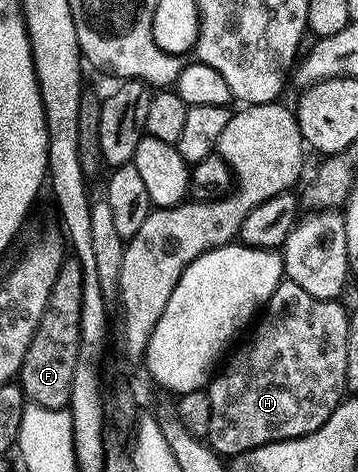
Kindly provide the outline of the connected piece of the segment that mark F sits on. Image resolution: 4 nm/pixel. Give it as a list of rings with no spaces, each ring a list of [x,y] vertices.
[[[65,260],[61,264],[63,276],[57,276],[59,280],[69,280],[69,286],[53,286],[49,289],[47,308],[35,328],[35,336],[27,348],[27,356],[23,356],[19,385],[26,399],[32,405],[51,408],[52,410],[63,410],[69,405],[71,396],[71,380],[75,376],[75,356],[81,347],[81,329],[79,328],[79,316],[81,315],[81,289],[87,281],[86,275],[82,274],[76,260]]]

